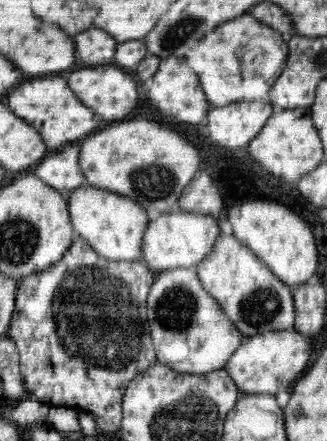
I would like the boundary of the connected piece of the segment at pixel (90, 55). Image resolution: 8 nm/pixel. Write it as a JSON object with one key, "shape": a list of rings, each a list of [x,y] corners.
{"shape":[[[87,29],[75,37],[75,53],[77,63],[85,65],[105,65],[114,61],[114,51],[117,48],[115,39],[99,29]]]}

